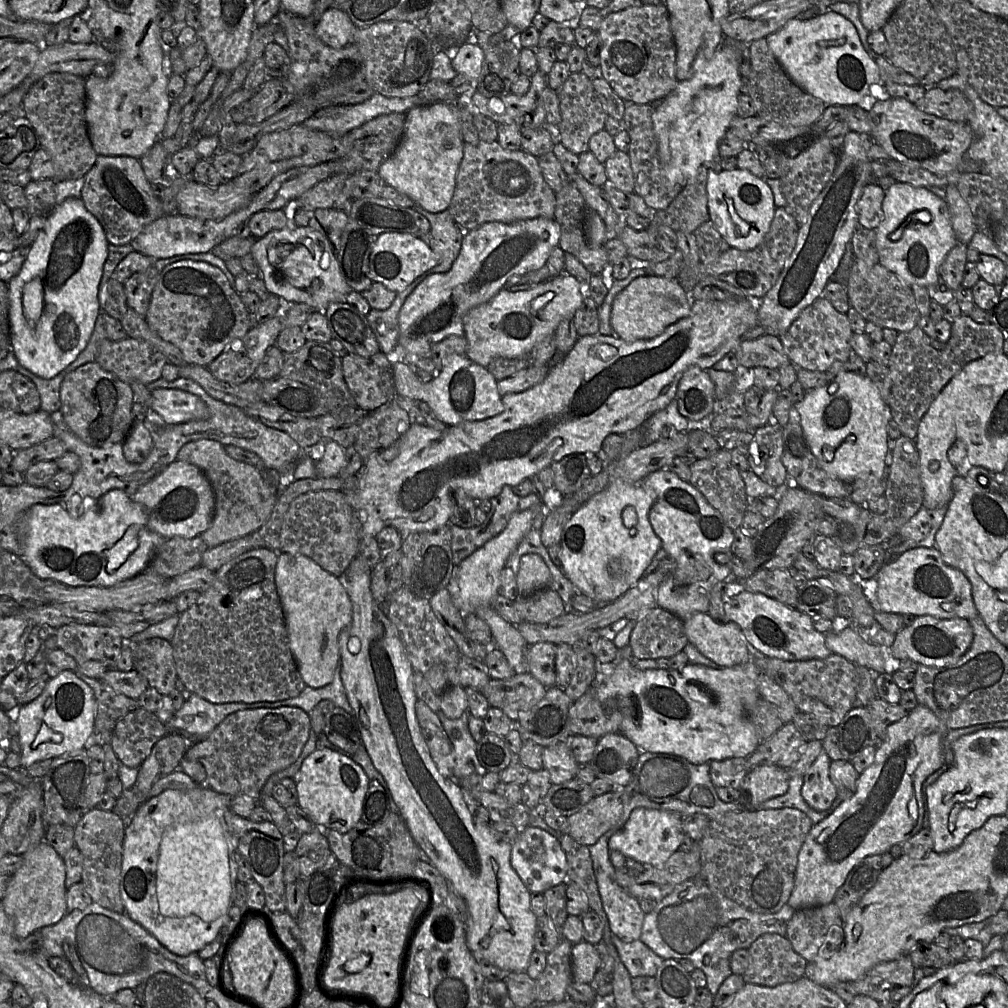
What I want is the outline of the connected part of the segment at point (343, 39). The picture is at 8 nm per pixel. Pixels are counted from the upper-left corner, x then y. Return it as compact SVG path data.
M334 7L326 9L315 23L317 37L324 44L335 49L353 44L356 29L344 11Z

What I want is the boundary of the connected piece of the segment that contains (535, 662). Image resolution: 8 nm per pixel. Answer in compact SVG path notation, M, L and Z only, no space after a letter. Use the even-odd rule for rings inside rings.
M539 642L530 645L526 655L528 673L546 688L556 686L555 657L557 645Z

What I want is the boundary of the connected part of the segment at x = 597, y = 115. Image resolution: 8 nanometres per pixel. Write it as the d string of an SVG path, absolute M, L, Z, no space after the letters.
M582 72L570 73L557 92L561 122L553 130L556 140L577 155L589 151L590 138L605 128L609 116L594 89L592 80Z

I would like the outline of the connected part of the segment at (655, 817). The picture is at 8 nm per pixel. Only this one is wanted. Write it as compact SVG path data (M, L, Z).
M638 807L628 821L609 839L609 849L621 852L625 857L634 859L643 865L662 866L670 856L679 850L684 832L683 817L675 812Z

